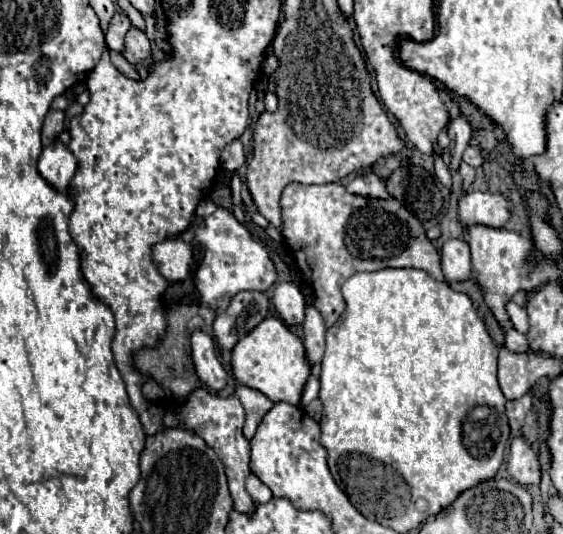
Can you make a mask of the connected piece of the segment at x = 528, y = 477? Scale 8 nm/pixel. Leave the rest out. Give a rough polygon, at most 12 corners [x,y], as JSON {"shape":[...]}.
{"shape":[[511,441],[507,471],[519,485],[539,485],[537,453]]}

